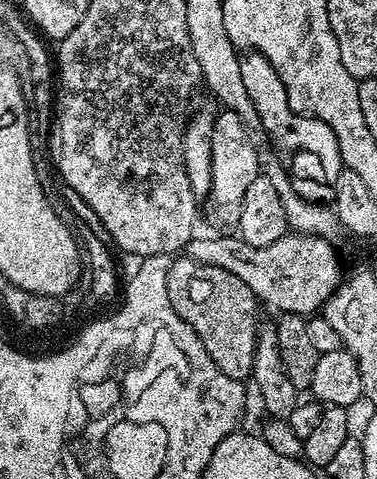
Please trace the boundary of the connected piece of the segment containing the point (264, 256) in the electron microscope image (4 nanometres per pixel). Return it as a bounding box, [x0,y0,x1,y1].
[184,231,344,314]

